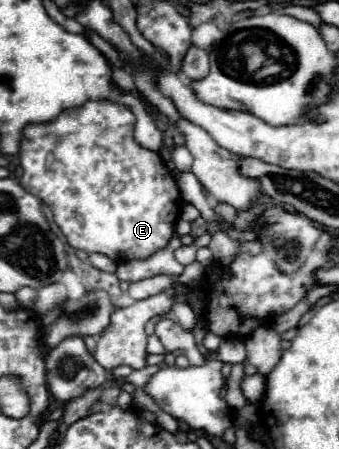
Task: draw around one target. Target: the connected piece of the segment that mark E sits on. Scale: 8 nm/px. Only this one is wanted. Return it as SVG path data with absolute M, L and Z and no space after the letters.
M87 101L77 109L63 111L53 123L29 127L25 131L27 141L19 153L23 167L21 185L51 207L55 223L67 237L67 243L87 253L103 253L117 263L149 259L165 249L173 237L181 209L181 195L173 173L159 153L147 151L135 143L133 123L135 117L125 105Z

